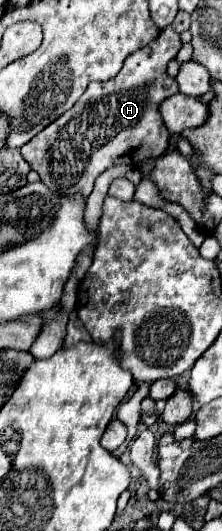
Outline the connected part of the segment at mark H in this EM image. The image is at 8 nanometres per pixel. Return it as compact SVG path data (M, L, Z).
M172 27L160 31L152 43L128 55L114 79L90 83L70 111L44 127L20 149L22 157L50 189L58 193L82 191L84 197L92 193L94 179L106 167L122 161L128 151L132 151L132 165L142 157L160 157L168 147L170 133L158 113L158 103L178 93L176 81L166 75L166 65L176 57L180 47L180 35Z

